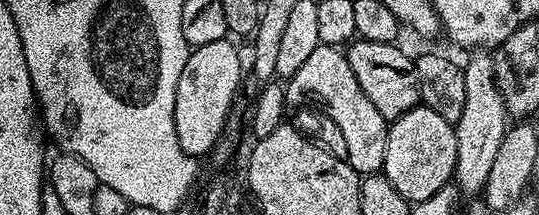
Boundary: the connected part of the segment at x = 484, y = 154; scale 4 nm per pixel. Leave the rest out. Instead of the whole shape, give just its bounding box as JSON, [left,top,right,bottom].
[454,53,510,196]

